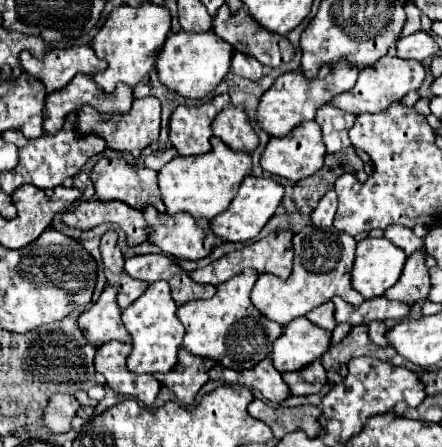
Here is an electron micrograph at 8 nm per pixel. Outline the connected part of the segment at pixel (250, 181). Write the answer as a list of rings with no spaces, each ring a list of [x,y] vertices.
[[[247,176],[243,180],[243,184],[241,184],[241,188],[239,188],[239,192],[235,196],[235,200],[231,202],[231,206],[223,214],[219,214],[219,216],[215,216],[211,220],[211,230],[219,238],[223,238],[227,242],[245,242],[245,240],[251,240],[251,238],[255,238],[261,232],[261,228],[275,214],[277,206],[283,200],[283,194],[285,194],[285,190],[283,190],[283,186],[279,182],[275,182],[271,178]]]

